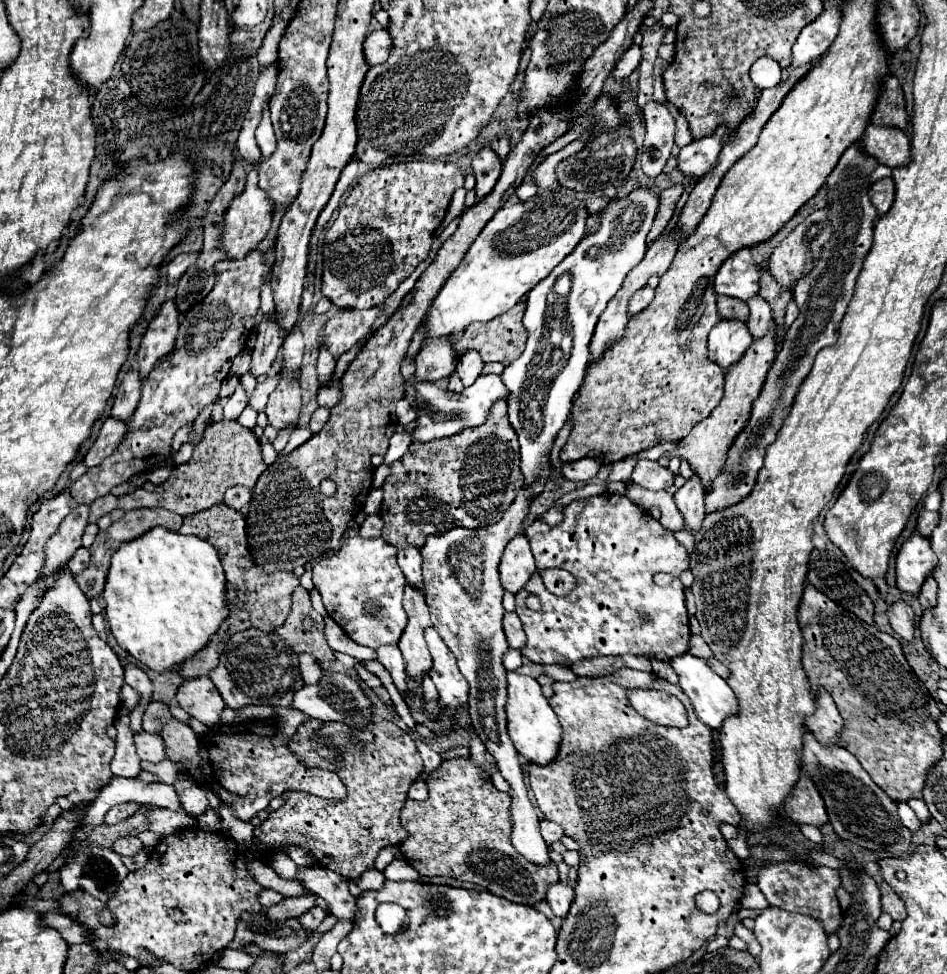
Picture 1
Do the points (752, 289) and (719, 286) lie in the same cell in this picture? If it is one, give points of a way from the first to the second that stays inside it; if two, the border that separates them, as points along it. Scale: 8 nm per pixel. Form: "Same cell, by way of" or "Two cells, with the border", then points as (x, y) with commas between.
Same cell, by way of (720, 288)

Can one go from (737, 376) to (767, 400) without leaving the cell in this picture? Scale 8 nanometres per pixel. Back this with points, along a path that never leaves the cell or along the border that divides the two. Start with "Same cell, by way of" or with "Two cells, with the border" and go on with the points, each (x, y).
Two cells, with the border (741, 430), (749, 419), (752, 403), (760, 394), (768, 371), (776, 357)

